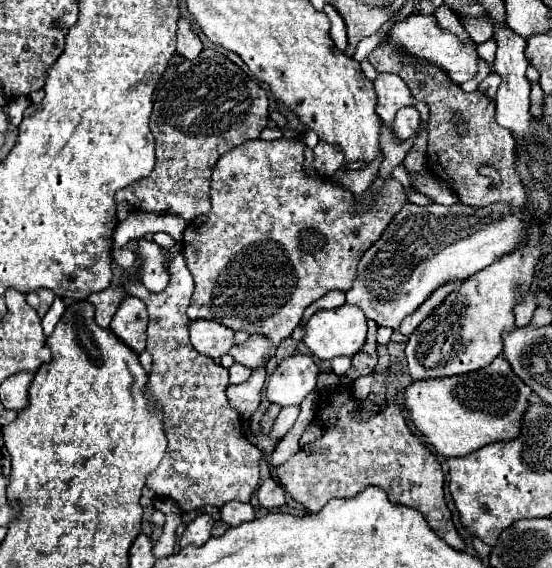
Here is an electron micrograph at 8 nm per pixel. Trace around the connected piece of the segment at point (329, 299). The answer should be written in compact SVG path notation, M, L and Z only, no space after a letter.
M334 290L327 293L325 296L318 299L305 309L301 324L306 325L307 320L309 320L309 318L315 314L317 310L337 308L343 305L345 301L345 292Z

